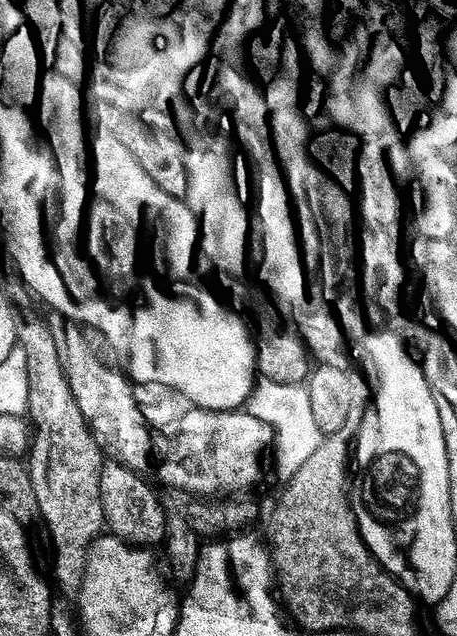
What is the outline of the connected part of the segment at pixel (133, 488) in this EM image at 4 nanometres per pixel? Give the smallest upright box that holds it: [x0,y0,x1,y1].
[102,463,168,549]

